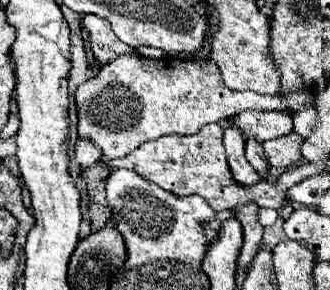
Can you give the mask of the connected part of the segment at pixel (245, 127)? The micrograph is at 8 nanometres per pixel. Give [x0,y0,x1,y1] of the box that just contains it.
[232,112,292,140]

